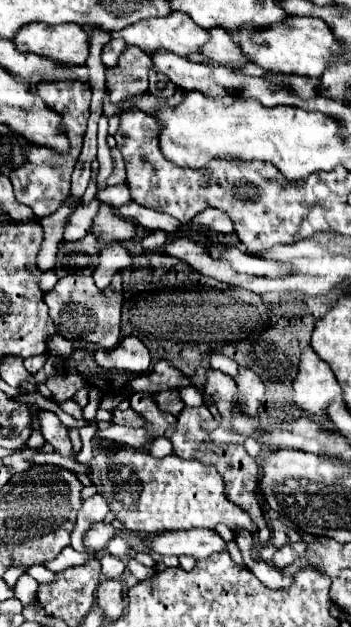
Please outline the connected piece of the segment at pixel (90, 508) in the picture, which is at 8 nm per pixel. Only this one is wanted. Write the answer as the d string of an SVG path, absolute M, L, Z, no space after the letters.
M95 494L95 496L91 496L91 498L87 498L87 500L83 502L83 508L79 510L79 516L77 516L77 526L75 526L73 536L71 536L71 546L73 546L75 550L95 552L95 550L85 548L83 542L81 542L81 538L83 538L83 532L89 530L91 524L101 522L101 520L107 516L107 512L109 512L109 506L107 506L107 502L105 502L105 498L103 498L101 494Z

